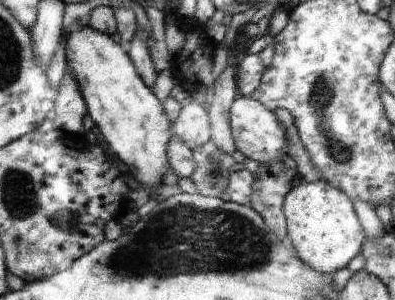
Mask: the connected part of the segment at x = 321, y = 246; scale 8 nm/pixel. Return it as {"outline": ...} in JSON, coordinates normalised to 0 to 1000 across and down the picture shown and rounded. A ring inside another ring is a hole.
{"outline":[[[815,597],[747,613],[742,643],[722,657],[714,697],[727,730],[729,810],[742,817],[762,870],[805,910],[841,920],[858,897],[878,893],[929,803],[891,663]]]}

